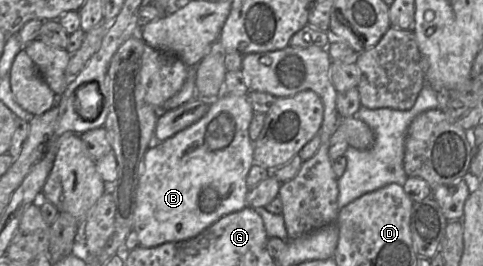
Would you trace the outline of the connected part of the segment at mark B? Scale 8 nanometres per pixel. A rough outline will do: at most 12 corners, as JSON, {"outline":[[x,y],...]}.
{"outline":[[221,94],[148,148],[140,246],[248,206],[248,95]]}

